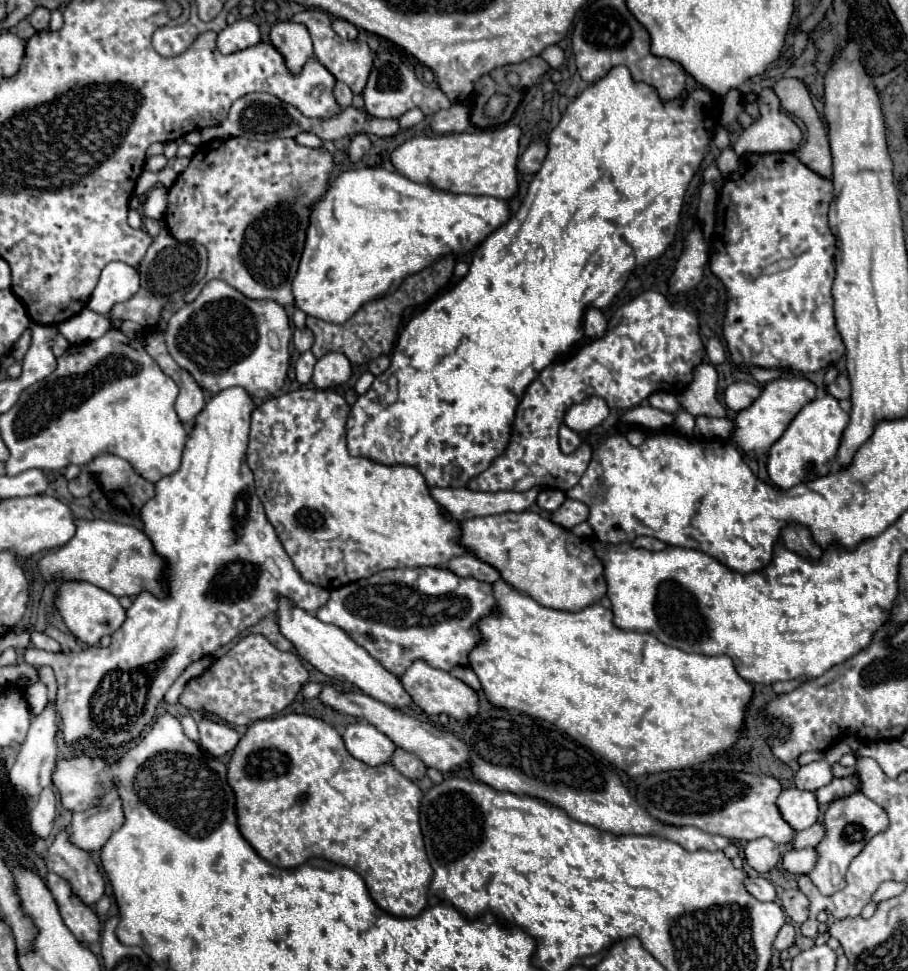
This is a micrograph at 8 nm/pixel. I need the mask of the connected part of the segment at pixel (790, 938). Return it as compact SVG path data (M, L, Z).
M787 919L787 923L781 927L781 931L779 931L777 939L775 939L775 949L777 951L785 951L785 949L789 949L793 945L793 941L795 941L795 927Z

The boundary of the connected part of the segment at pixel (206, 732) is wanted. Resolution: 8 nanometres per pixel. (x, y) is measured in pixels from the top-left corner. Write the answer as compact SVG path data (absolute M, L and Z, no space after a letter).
M211 719L199 721L199 743L215 757L223 757L225 753L233 751L239 743L239 733L225 723L217 723Z

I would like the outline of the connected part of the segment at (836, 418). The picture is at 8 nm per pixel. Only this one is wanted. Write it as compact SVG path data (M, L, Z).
M829 393L807 403L767 455L767 471L773 485L777 485L779 489L791 489L799 483L827 475L833 467L837 447L847 423L849 415L839 407L839 401Z

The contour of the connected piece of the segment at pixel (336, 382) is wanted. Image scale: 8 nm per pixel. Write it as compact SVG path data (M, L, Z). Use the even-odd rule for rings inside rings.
M327 353L313 371L313 383L319 389L331 389L347 383L351 377L351 363L343 353Z

